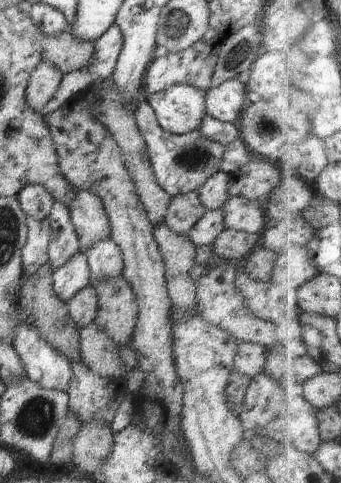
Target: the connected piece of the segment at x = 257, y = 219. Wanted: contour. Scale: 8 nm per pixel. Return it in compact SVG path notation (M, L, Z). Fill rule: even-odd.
M230 196L221 209L227 229L261 235L266 226L266 213L248 198Z

